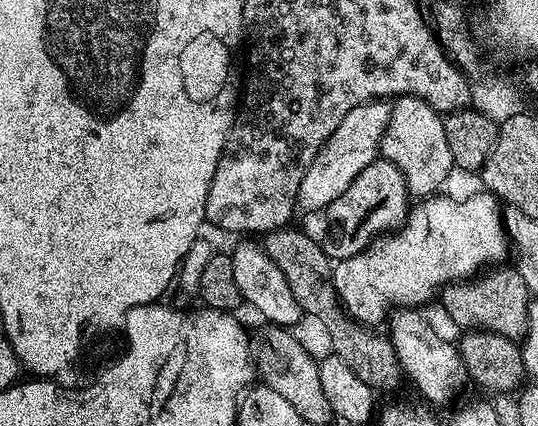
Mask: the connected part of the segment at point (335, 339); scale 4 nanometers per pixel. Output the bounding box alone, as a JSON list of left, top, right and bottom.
[262,226,402,390]

